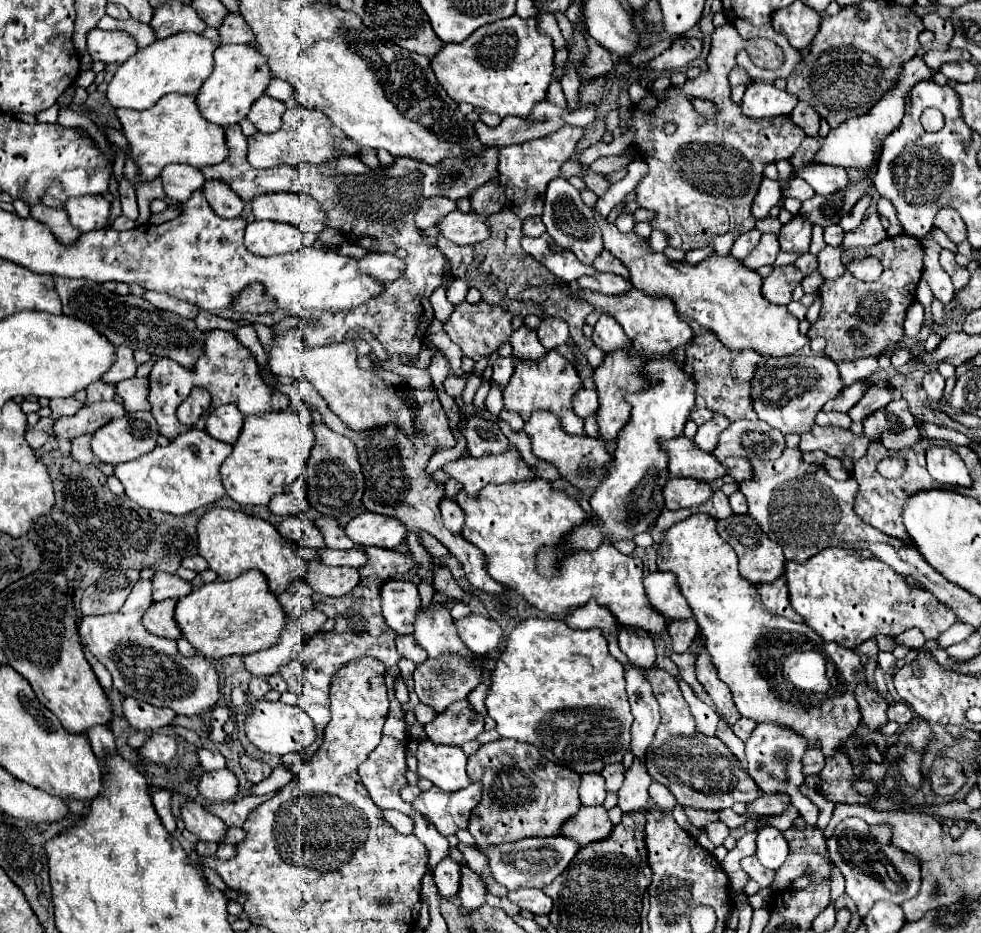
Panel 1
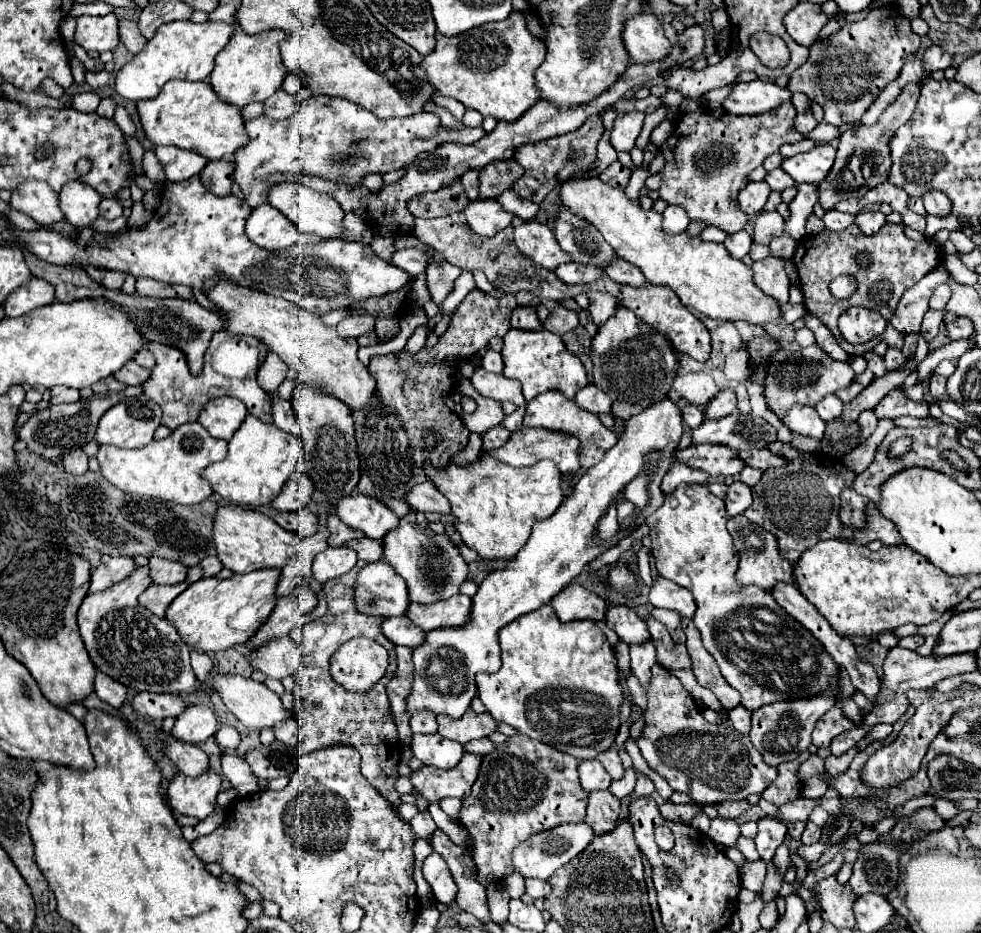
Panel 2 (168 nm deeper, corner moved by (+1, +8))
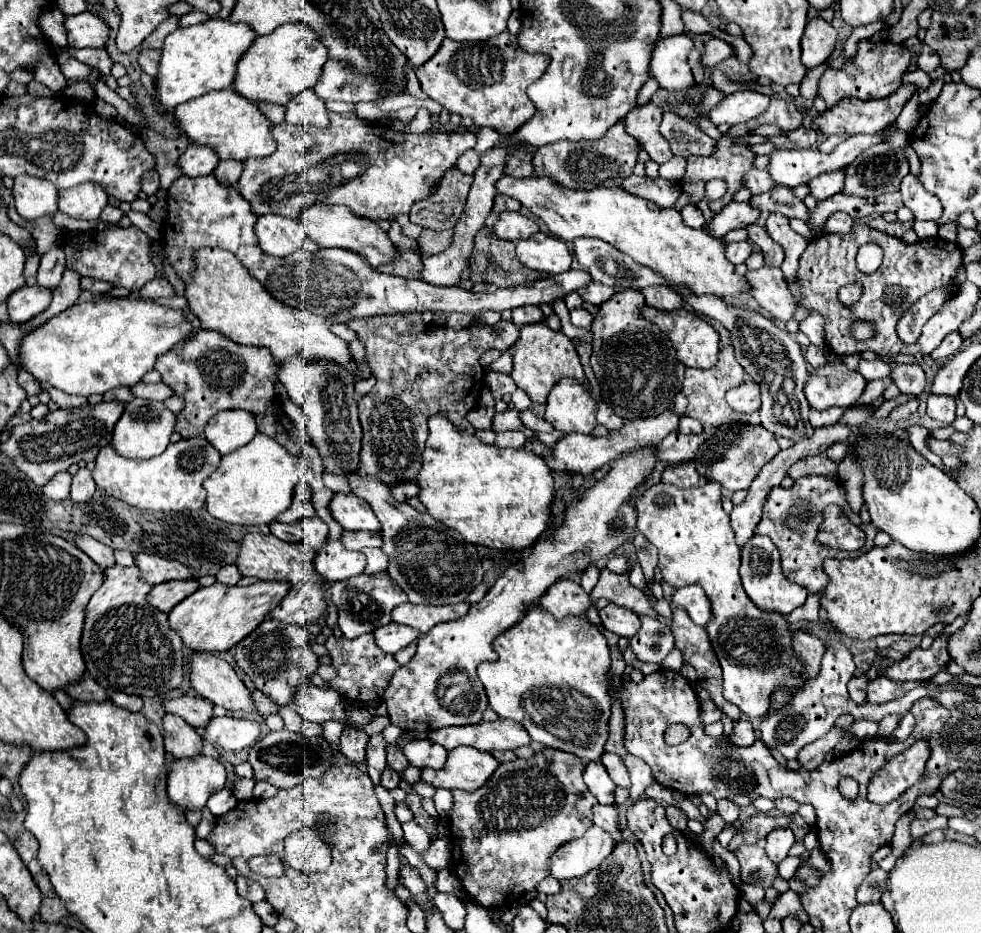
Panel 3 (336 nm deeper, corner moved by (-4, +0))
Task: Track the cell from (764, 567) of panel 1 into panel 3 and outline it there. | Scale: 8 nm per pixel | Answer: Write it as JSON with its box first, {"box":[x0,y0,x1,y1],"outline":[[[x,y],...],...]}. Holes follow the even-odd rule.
{"box":[741,536,807,616],"outline":[[[753,536],[751,542],[747,542],[747,546],[743,548],[741,580],[743,580],[743,588],[747,596],[755,602],[759,610],[765,610],[765,612],[779,612],[787,616],[795,608],[803,606],[807,600],[807,590],[803,590],[803,586],[795,586],[793,582],[787,582],[787,578],[783,578],[783,572],[779,566],[779,552],[775,544],[763,536]]]}

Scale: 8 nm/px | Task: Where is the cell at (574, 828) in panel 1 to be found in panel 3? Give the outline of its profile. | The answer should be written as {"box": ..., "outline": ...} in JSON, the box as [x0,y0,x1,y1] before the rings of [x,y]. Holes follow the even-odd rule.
{"box":[593,804,617,832],"outline":[[[595,804],[593,806],[593,822],[595,822],[595,826],[599,826],[607,832],[615,832],[617,830],[617,810],[613,806]]]}

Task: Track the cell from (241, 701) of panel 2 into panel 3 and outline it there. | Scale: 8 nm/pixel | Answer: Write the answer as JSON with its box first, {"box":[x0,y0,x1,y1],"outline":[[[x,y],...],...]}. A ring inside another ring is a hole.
{"box":[189,652,253,712],"outline":[[[193,652],[189,658],[189,682],[191,688],[213,704],[227,710],[253,712],[251,692],[235,674],[233,666],[209,652]]]}

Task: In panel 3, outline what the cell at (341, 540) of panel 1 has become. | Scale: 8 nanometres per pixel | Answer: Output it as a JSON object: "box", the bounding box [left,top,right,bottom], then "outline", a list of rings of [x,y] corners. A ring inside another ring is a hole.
{"box":[341,532,383,550],"outline":[[[343,532],[341,542],[347,550],[365,550],[365,548],[381,548],[383,540],[377,532]]]}

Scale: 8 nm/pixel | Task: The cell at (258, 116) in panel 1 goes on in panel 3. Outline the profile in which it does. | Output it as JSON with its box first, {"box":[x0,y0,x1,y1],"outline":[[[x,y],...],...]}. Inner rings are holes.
{"box":[285,88,329,128],"outline":[[[307,88],[301,94],[297,94],[295,98],[291,98],[291,102],[287,102],[285,122],[327,128],[329,126],[327,108],[323,100],[313,92],[313,88]]]}

